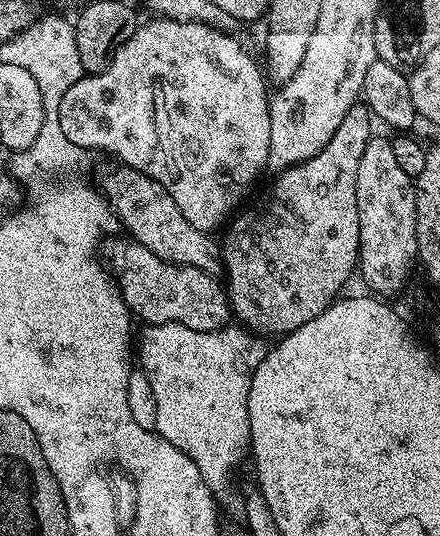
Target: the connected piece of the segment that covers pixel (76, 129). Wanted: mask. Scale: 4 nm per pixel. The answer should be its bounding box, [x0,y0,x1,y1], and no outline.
[58,17,272,233]

